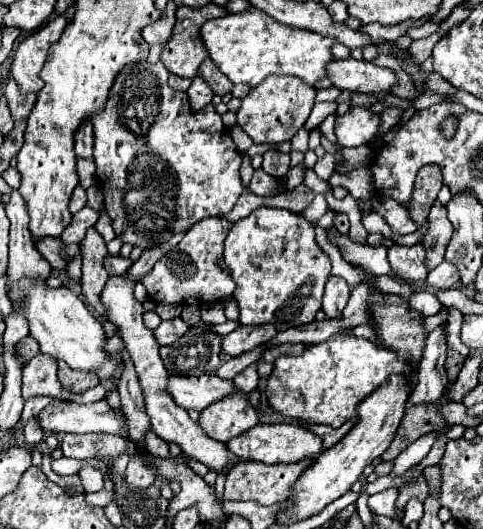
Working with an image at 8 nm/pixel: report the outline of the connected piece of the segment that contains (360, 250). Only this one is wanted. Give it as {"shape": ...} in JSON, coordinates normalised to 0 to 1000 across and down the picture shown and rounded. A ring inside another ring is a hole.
{"shape":[[[689,427],[677,433],[679,452],[685,459],[696,463],[710,488],[731,499],[737,505],[756,505],[760,512],[768,512],[772,520],[805,520],[805,524],[818,524],[810,505],[805,505],[805,493],[801,493],[801,467],[793,463],[781,463],[781,467],[768,467],[768,463],[743,463],[729,456],[720,444],[710,444]]]}

